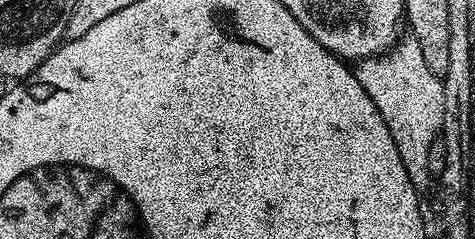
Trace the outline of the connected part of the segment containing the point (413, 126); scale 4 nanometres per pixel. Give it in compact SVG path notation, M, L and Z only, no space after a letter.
M404 36L387 52L377 57L364 57L354 66L353 72L357 83L365 87L365 95L373 99L373 107L377 107L381 119L385 119L385 127L389 127L389 135L393 135L393 143L397 143L401 163L405 163L409 183L417 190L430 190L433 178L429 171L429 147L440 140L444 96L442 80L429 71L417 39Z

